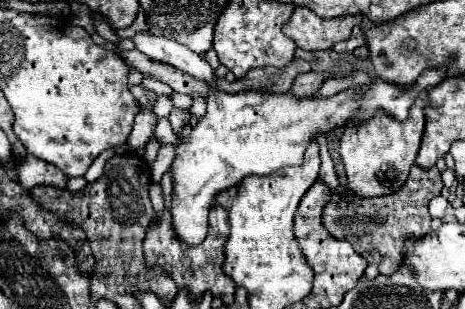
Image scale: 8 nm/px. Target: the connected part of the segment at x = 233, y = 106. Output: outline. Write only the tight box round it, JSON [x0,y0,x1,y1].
[132,32,444,246]

